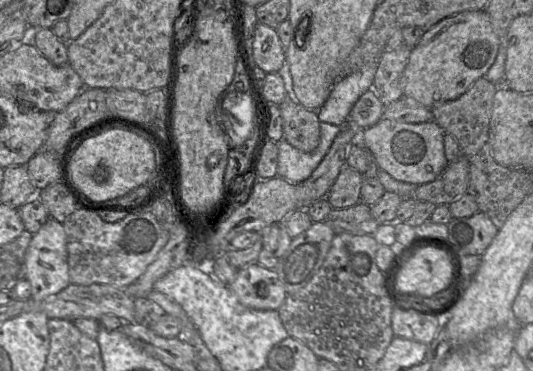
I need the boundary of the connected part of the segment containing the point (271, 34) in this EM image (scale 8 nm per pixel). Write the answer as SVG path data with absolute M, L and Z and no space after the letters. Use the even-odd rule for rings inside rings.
M257 23L254 30L253 57L257 66L265 73L286 67L285 49L276 29Z

